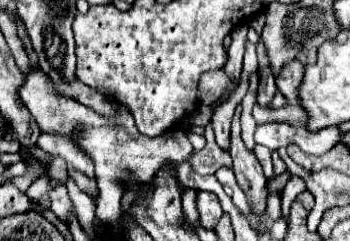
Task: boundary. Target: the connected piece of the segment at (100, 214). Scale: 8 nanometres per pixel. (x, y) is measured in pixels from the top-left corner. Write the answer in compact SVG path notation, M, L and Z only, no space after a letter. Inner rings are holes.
M18 18L18 32L24 40L24 46L30 54L30 60L36 64L36 68L32 68L26 74L26 82L20 88L20 98L24 100L26 108L32 112L32 116L36 118L38 126L42 132L50 132L50 134L70 134L72 140L76 140L76 144L80 146L80 150L84 150L94 166L96 166L96 182L100 188L100 196L96 200L96 218L104 224L114 224L120 220L120 208L118 208L118 200L124 196L128 182L136 182L136 184L146 184L152 182L154 174L170 164L182 164L191 156L191 144L185 138L185 131L178 128L173 132L167 132L158 136L158 138L148 138L144 134L138 132L136 124L132 122L132 114L126 106L118 104L118 112L116 116L102 116L94 110L90 110L88 106L82 106L70 98L60 98L54 90L52 90L52 82L46 78L46 74L40 70L36 54L30 46L28 34L24 30L24 24ZM132 174L132 178L124 178Z

